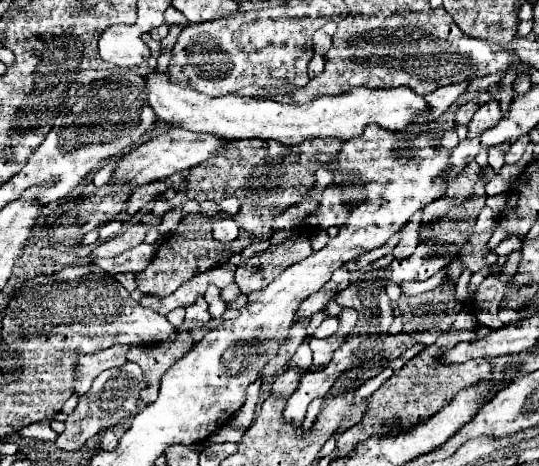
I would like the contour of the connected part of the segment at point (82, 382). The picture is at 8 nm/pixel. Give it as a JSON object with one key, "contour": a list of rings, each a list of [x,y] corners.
{"contour":[[[112,346],[96,354],[78,354],[76,372],[74,372],[74,394],[84,394],[90,390],[94,378],[114,366],[126,362],[126,352],[130,346]]]}

